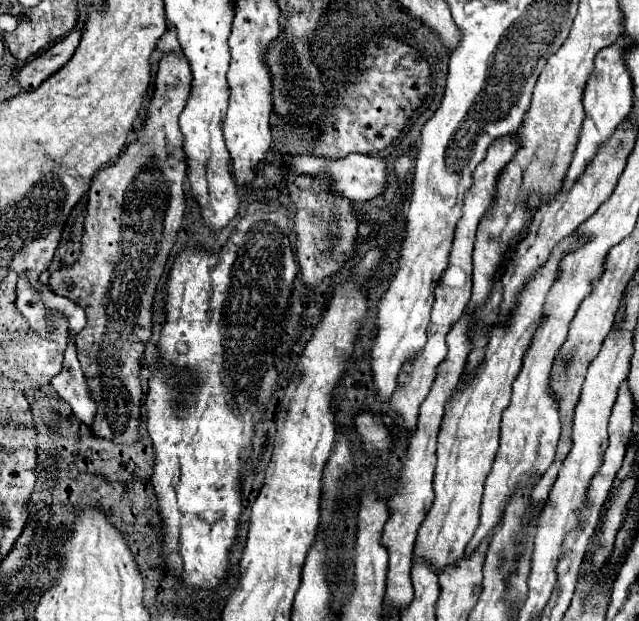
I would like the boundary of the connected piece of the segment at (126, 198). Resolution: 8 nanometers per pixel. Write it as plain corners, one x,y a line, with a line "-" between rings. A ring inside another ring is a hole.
184,53
166,55
160,61
158,75
154,81
154,97
146,109
144,127
136,133
134,143
128,143
124,153
114,165
100,169
88,191
86,219
82,231
82,255
74,265
62,267
50,277
50,289
56,295
72,299
86,313
86,327
76,337
78,361
82,365
90,395
98,405
94,419
94,433
98,437
116,441
120,445
132,445
140,441
140,405
142,405
142,383
140,383
140,359
144,347
152,337
152,303
156,297
158,281
164,273
168,255
174,247
176,235
182,227
186,211
184,177
186,159
182,151
182,133
178,127
178,115
186,107
192,89
192,73

